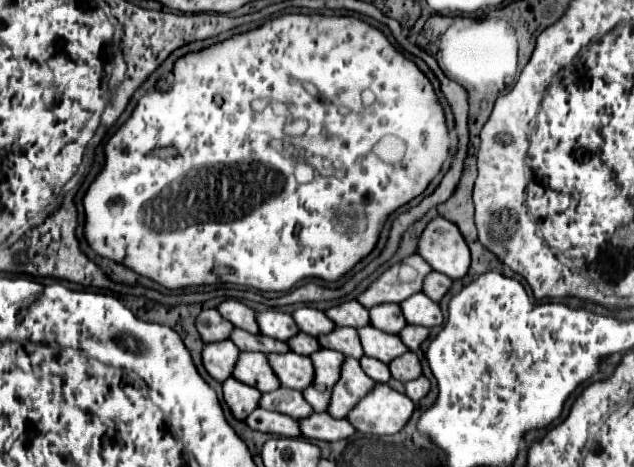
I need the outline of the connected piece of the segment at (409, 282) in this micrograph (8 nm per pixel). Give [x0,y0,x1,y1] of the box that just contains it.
[357,255,433,309]

